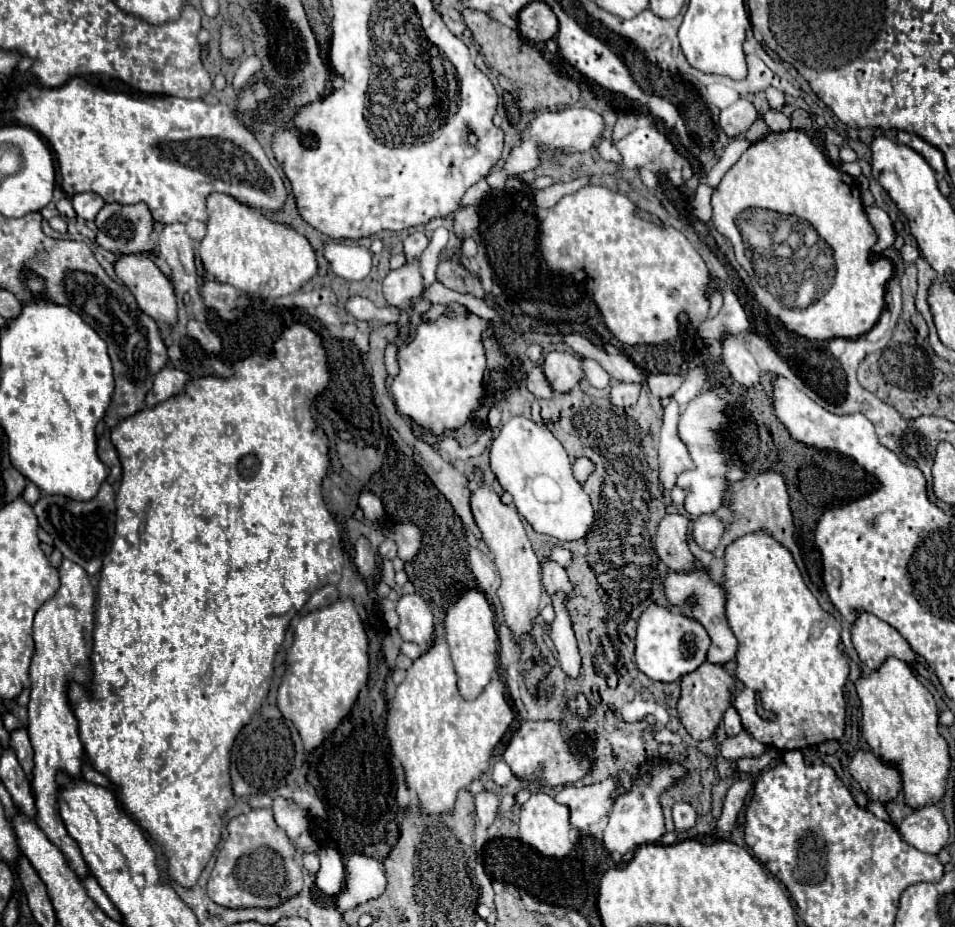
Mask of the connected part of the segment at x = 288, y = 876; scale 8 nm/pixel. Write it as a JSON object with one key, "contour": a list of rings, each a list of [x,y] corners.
{"contour":[[[251,809],[233,817],[227,825],[227,837],[217,853],[207,893],[221,907],[279,907],[303,889],[303,867],[297,849],[273,819],[273,809]]]}

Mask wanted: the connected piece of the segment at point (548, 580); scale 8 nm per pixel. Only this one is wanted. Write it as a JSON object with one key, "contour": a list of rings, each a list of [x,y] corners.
{"contour":[[[545,559],[543,567],[541,567],[541,575],[543,575],[543,585],[545,585],[547,593],[555,593],[555,591],[571,593],[571,583],[567,579],[567,571],[563,567],[559,567],[559,563]]]}

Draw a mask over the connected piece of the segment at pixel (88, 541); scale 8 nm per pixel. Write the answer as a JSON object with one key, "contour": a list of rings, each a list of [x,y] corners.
{"contour":[[[103,483],[91,501],[73,501],[59,495],[43,495],[35,503],[33,511],[39,525],[51,535],[55,549],[59,549],[63,557],[81,565],[89,575],[99,573],[103,555],[107,555],[111,549],[115,531],[115,493],[109,483]]]}

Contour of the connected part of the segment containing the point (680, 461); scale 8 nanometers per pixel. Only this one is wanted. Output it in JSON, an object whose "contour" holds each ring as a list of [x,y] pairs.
{"contour":[[[671,399],[669,405],[665,407],[659,443],[659,481],[665,491],[671,491],[675,487],[677,475],[693,465],[685,445],[677,437],[677,419],[679,419],[679,405],[675,399]]]}

